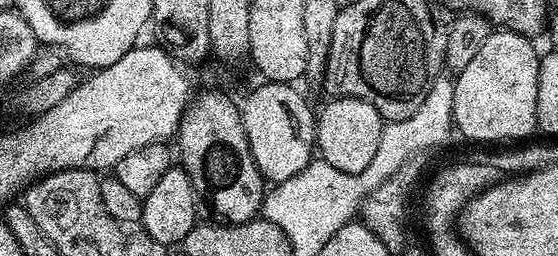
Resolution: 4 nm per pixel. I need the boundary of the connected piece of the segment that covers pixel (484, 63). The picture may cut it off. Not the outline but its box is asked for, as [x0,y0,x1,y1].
[453,29,540,145]

